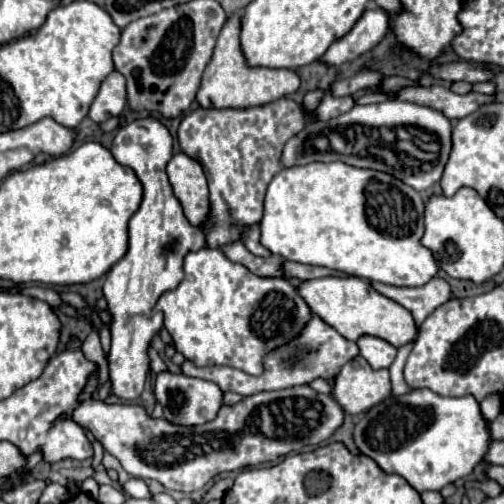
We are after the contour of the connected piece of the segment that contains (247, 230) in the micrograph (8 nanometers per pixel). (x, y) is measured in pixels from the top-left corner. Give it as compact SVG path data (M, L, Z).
M247 225L243 227L241 231L241 241L245 243L245 247L253 253L253 255L259 255L259 257L269 257L269 249L265 249L261 243L259 243L259 225Z

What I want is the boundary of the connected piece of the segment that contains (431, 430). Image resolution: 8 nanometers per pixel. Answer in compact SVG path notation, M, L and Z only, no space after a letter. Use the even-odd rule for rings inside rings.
M411 389L405 395L393 395L371 407L355 425L353 437L363 455L377 461L383 471L405 477L421 493L439 491L467 477L475 465L483 463L491 445L487 425L473 395L441 397L431 389Z

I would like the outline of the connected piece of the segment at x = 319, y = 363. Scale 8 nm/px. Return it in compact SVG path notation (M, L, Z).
M313 315L313 319L309 321L309 327L305 327L305 331L301 331L301 335L297 339L293 339L293 343L279 347L277 351L271 351L269 355L265 355L265 359L263 359L265 371L259 377L247 375L233 367L195 367L191 361L185 361L181 371L189 377L213 381L221 387L221 391L233 391L233 393L247 397L247 395L255 395L261 391L275 391L275 389L285 389L285 387L293 387L293 385L307 385L317 377L331 379L337 375L341 365L345 365L355 355L359 355L359 351L353 341L345 339L331 325L327 325L323 319Z

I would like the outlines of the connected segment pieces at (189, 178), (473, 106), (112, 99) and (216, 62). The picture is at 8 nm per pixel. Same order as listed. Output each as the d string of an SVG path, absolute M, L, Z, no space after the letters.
M185 153L175 155L167 165L167 175L177 199L183 205L185 217L193 225L203 225L209 219L209 189L207 177L199 161Z
M433 85L433 87L405 87L397 93L397 99L435 107L443 111L445 117L449 119L461 119L477 111L481 105L493 103L495 95L483 95L483 93L473 93L473 91L465 95L457 95L441 85Z
M113 71L101 85L91 109L89 117L95 123L103 123L109 117L121 115L123 107L127 103L127 93L125 93L125 77L119 71Z
M233 15L227 17L217 43L213 57L209 65L203 71L201 87L197 91L197 103L201 107L233 107L233 109L245 109L245 107L255 107L255 105L265 105L275 99L281 99L299 87L299 77L291 69L269 69L269 67L249 67L245 61L245 55L241 51L239 43L239 33L241 33L241 17Z

